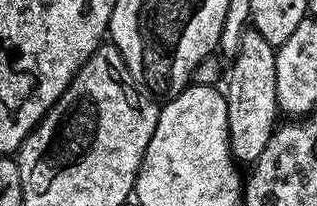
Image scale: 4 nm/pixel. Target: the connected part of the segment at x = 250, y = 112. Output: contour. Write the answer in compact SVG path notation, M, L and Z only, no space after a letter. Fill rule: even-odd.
M248 27L247 31L241 34L241 46L237 46L225 76L231 151L236 161L243 166L254 165L255 160L261 158L261 150L269 146L269 138L275 133L277 121L281 116L277 102L275 50L276 45L265 42L265 38L261 38L255 27Z

